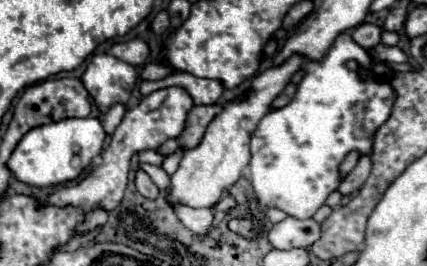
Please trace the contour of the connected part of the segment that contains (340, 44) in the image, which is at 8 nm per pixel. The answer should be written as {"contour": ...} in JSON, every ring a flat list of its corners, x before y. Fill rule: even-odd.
{"contour":[[340,33,324,59,306,63,304,79,300,81,292,103,288,103,282,109,276,109,276,113,270,111,252,133,250,181,258,201,264,207,278,207,296,219,310,219,324,205,326,197,338,189,338,165,342,163,346,153,358,149,370,155,372,137,376,129,380,129,380,125,388,119,388,113,392,113,392,87,386,81,374,79,372,59,368,51,356,45,348,33],[350,59,354,59,358,67,366,69,366,75,348,69,346,61]]}

